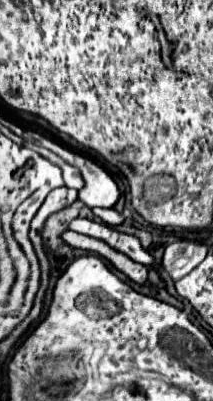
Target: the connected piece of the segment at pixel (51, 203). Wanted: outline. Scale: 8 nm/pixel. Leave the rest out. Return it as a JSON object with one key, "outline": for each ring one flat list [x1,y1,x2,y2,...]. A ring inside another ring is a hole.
{"outline":[[58,187,58,189,50,191,48,197,46,197,46,201,42,203,42,207,38,209,38,213,34,215,34,219,32,219,32,223,30,223,30,241,32,241,34,251,36,251,36,255,38,255,38,261,40,261,42,283,48,283,48,267,50,267,50,265,48,265,48,259,46,259,46,253,44,253,44,249,42,249,42,237,40,237,40,231,42,231,42,227,44,227,44,221,46,221,52,213,56,213,56,211,60,211,60,209,72,205,76,199,78,199,78,193,76,193,74,189,68,189,68,187]]}

